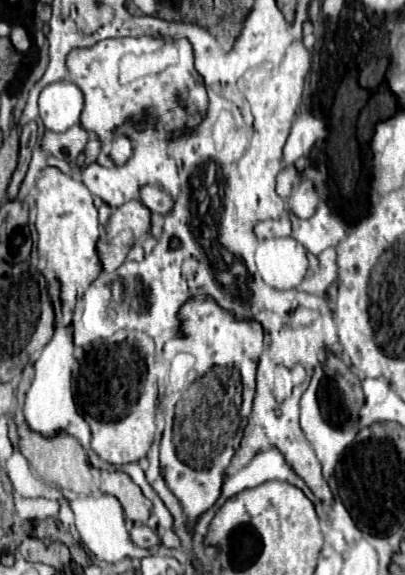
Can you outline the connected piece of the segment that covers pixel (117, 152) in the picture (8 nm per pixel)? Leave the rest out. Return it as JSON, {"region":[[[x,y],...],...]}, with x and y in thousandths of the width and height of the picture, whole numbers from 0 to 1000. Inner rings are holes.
{"region":[[[289,235],[279,242],[279,252],[274,252],[274,263],[269,263],[269,273],[279,277],[284,287],[304,287],[328,266],[328,256],[323,256],[323,245],[309,238],[309,235]]]}

